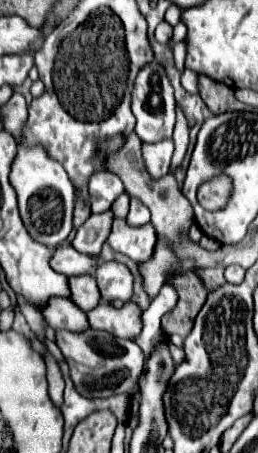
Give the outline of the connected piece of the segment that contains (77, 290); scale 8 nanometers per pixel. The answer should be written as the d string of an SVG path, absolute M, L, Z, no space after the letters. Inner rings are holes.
M88 274L70 278L70 292L72 292L74 304L78 304L86 312L98 306L98 302L102 300L102 296L98 294L98 284L94 282L94 276L88 276Z

